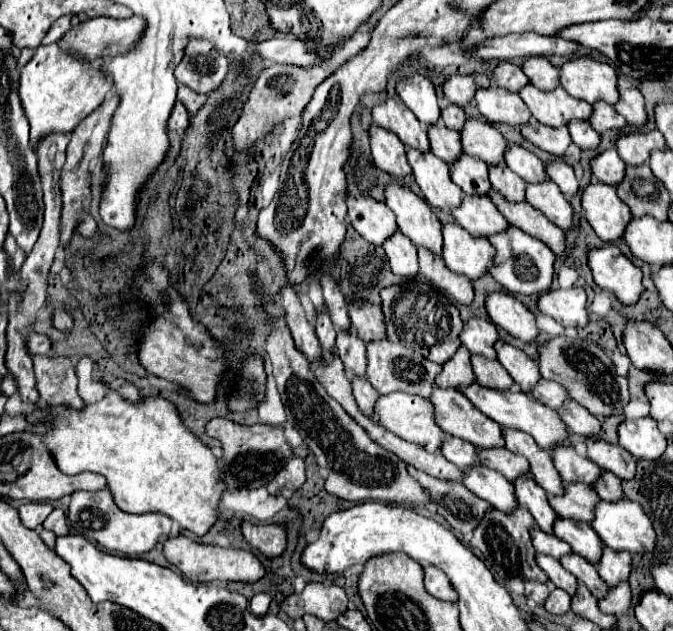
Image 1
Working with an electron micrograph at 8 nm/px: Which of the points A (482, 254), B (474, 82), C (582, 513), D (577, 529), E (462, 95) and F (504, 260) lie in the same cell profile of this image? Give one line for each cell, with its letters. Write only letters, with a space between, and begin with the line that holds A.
A
B E
C
D
F

